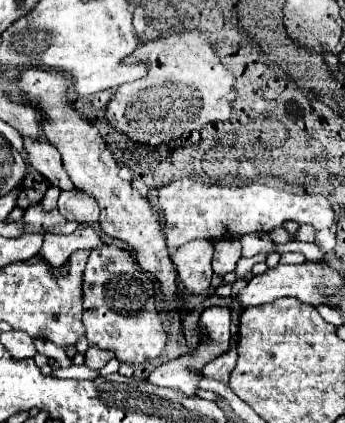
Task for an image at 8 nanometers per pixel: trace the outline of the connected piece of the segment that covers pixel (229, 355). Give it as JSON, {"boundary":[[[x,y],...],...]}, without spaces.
{"boundary":[[[229,349],[225,351],[223,355],[215,357],[209,365],[205,365],[200,371],[205,377],[211,377],[211,379],[217,379],[217,381],[223,381],[227,385],[227,379],[231,375],[231,371],[235,369],[235,361],[237,361],[237,351],[235,349]]]}

